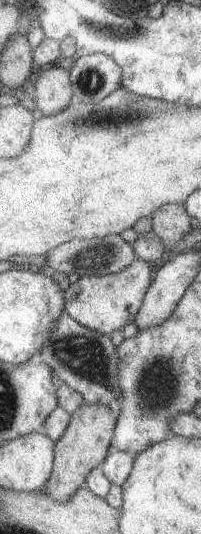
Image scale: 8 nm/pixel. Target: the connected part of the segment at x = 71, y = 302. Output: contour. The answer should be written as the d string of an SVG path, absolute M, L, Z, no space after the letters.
M136 259L128 269L116 273L116 275L106 275L106 277L80 277L70 289L66 291L66 313L70 313L76 321L82 325L90 327L92 331L104 333L110 337L112 331L122 331L124 325L134 323L144 305L146 293L152 287L152 271L156 265L148 261Z

